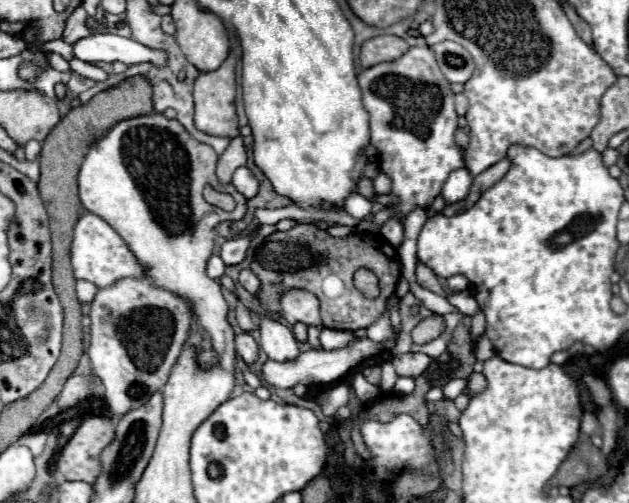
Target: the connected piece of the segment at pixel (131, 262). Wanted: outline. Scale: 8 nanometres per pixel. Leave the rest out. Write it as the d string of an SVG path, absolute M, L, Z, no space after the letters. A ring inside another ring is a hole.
M86 212L74 226L74 238L70 246L70 260L76 280L88 280L98 288L110 288L122 278L146 278L148 268L134 256L126 242L98 216Z

